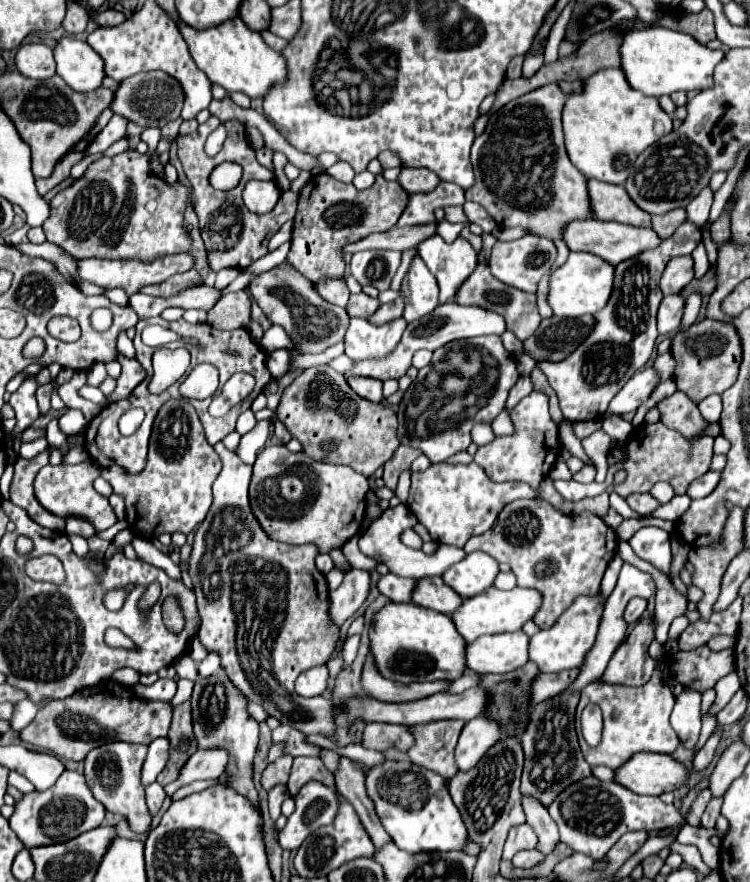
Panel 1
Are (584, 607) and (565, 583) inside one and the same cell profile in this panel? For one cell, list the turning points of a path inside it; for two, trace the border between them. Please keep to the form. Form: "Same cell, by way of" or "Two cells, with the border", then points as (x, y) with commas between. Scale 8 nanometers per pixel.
Two cells, with the border (541, 629), (552, 628), (564, 615), (564, 612), (567, 612), (568, 608), (572, 606), (574, 600), (577, 600), (580, 596), (594, 597), (600, 593)

